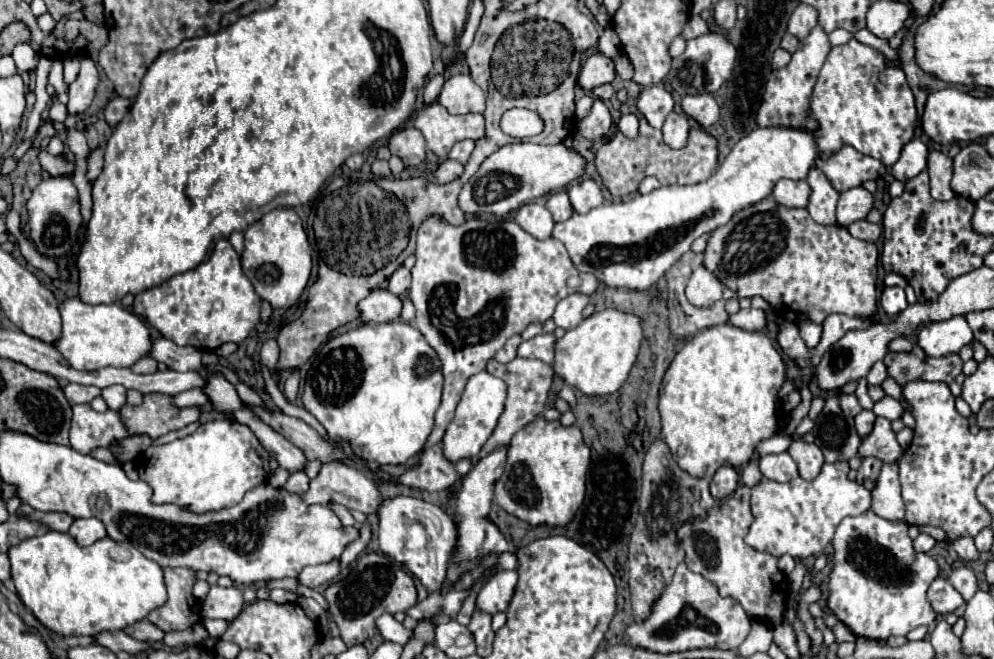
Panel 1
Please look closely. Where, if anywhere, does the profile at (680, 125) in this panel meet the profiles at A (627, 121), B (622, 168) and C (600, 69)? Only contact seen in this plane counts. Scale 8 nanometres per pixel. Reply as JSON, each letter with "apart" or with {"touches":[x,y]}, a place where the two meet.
{"A":"apart","B":{"touches":[674,147]},"C":"apart"}

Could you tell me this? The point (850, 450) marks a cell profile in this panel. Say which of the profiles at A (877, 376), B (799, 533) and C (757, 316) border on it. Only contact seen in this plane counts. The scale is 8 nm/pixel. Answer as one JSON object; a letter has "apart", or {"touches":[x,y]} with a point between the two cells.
{"A":"apart","B":{"touches":[836,461]},"C":"apart"}

